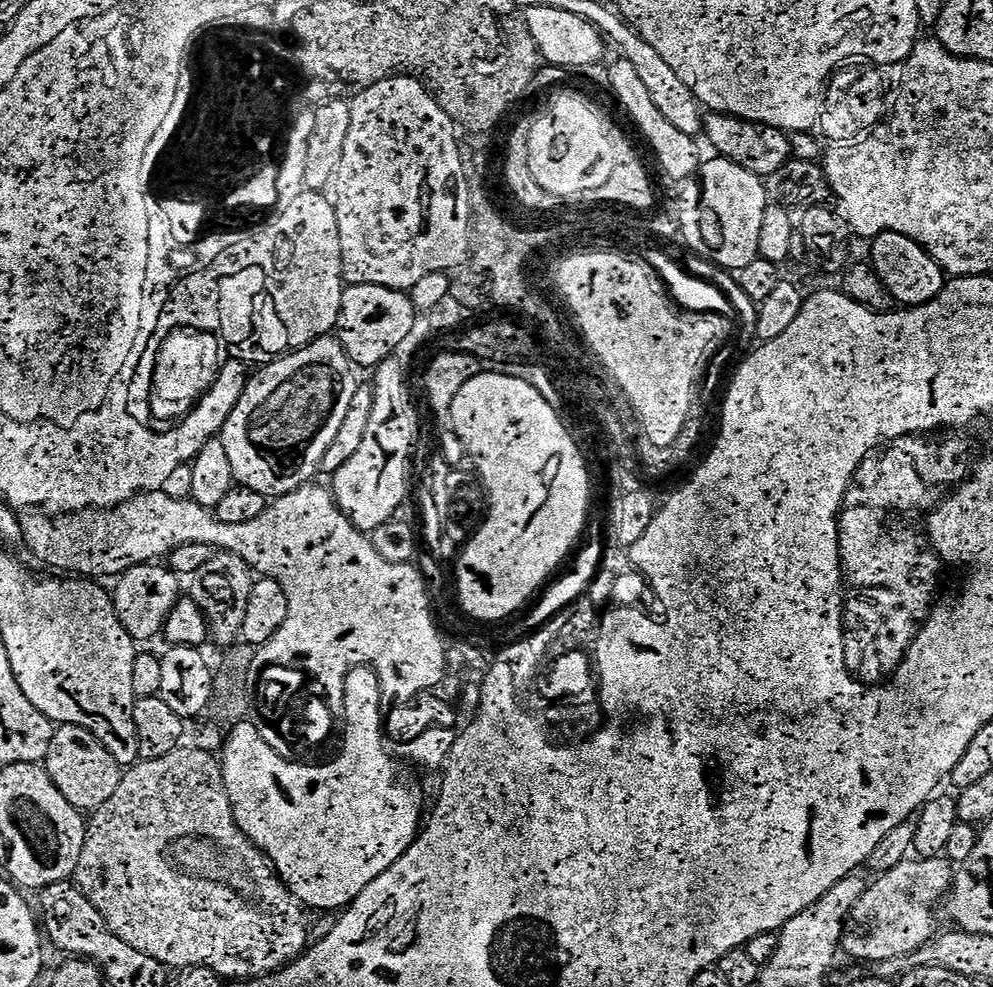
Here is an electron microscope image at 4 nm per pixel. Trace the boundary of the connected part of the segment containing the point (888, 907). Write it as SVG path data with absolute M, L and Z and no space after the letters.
M904 858L893 864L896 865L889 872L882 873L877 880L875 877L869 883L866 894L862 894L858 906L852 908L852 914L844 929L843 951L848 951L856 960L869 960L873 966L879 966L886 960L903 961L929 943L938 932L936 929L936 903L939 900L941 903L952 887L954 868L947 859Z

